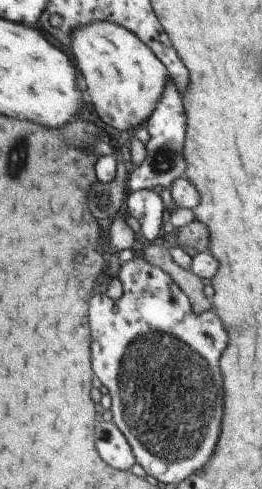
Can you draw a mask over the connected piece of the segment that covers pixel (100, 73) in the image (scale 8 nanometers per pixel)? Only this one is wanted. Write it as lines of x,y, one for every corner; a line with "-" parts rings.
98,21
83,25
73,33
70,50
85,80
91,102
108,128
133,133
138,126
148,122
156,112
168,74
135,33
114,23

